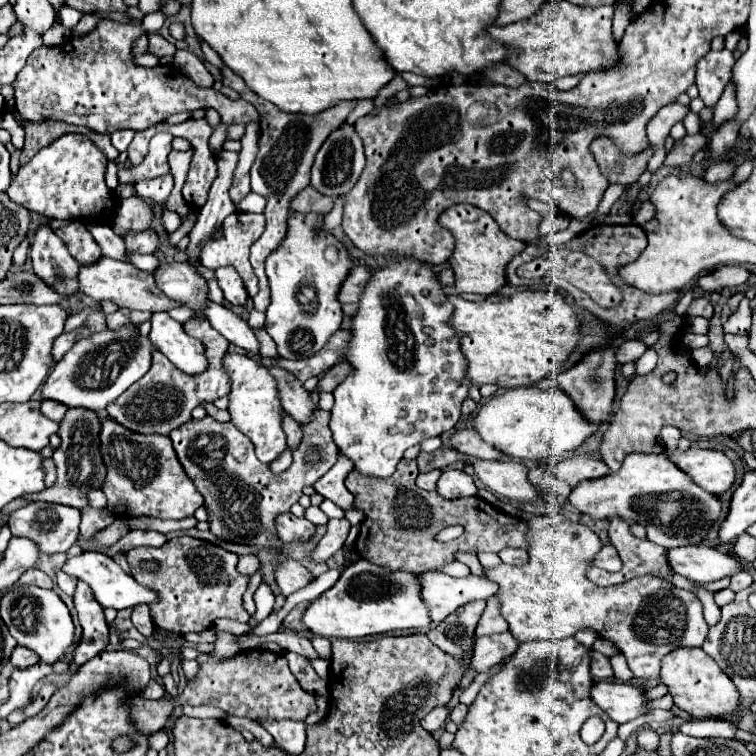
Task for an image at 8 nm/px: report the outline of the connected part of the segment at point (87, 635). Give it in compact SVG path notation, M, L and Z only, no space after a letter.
M81 580L77 584L77 592L73 600L75 600L75 608L79 612L79 622L83 628L83 636L79 646L75 648L73 662L81 666L109 646L109 626L103 616L101 604L95 600L91 588L87 588L87 584L83 584Z

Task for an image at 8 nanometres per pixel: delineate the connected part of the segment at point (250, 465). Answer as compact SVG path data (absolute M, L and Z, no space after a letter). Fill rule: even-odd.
M317 408L311 420L301 426L303 440L293 452L293 464L279 478L273 476L269 466L255 456L255 446L251 440L247 440L247 436L243 436L243 432L239 432L231 422L217 422L211 416L205 416L201 420L189 420L183 428L175 428L175 432L171 432L179 462L205 498L211 532L215 536L251 544L253 548L281 546L273 524L275 516L289 512L289 508L299 500L303 486L315 484L315 480L333 468L335 456L339 456L339 448L335 446L329 430L329 414L331 412ZM311 446L323 448L325 458L321 464L305 464L305 450Z

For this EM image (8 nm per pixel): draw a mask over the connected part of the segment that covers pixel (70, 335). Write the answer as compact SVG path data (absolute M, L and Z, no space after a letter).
M81 326L81 328L75 328L73 332L63 332L61 336L55 338L55 342L53 342L53 358L55 358L55 362L57 362L59 358L63 358L63 354L75 344L75 340L77 340L79 334L81 334L81 330L83 330L83 326Z

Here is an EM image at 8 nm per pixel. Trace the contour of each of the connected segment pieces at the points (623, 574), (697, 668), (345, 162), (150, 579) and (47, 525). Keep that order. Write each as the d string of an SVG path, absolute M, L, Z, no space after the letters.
M611 518L609 538L611 538L611 544L617 548L618 554L621 560L623 560L623 568L615 573L610 573L597 567L590 568L587 571L587 578L593 580L594 584L609 587L645 574L653 574L653 576L657 576L657 578L663 576L667 582L671 582L671 578L673 578L675 572L673 572L673 568L669 568L669 564L667 564L667 550L665 550L663 546L659 546L659 544L655 544L655 542L651 542L651 540L639 540L639 538L635 538L635 536L629 532L627 522L621 520L621 518Z
M677 648L661 660L661 682L667 684L675 704L693 718L723 718L739 708L739 690L733 680L701 648Z
M343 124L341 128L331 132L331 136L323 142L321 150L317 152L315 164L311 168L311 186L315 186L325 196L337 198L339 194L345 194L355 186L363 166L365 166L365 154L359 134L355 132L353 124Z
M179 536L167 540L161 548L149 548L149 556L161 564L159 572L143 574L143 570L135 570L135 574L139 584L159 592L159 600L149 606L157 628L183 636L211 628L217 618L249 620L249 612L243 608L243 594L251 578L237 570L237 554L199 538Z
M31 502L31 504L15 510L9 516L9 528L11 528L13 536L25 536L25 538L31 538L33 542L37 542L41 552L55 554L55 552L65 552L75 544L77 532L79 532L79 518L81 518L81 512L71 506Z

